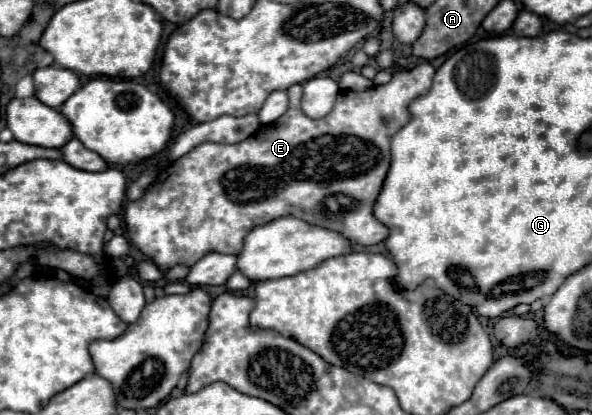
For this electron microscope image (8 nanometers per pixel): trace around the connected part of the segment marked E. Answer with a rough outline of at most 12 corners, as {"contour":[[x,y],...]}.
{"contour":[[421,62],[319,120],[289,110],[203,142],[127,202],[161,270],[237,256],[283,214],[355,244],[389,142],[429,92]]}

